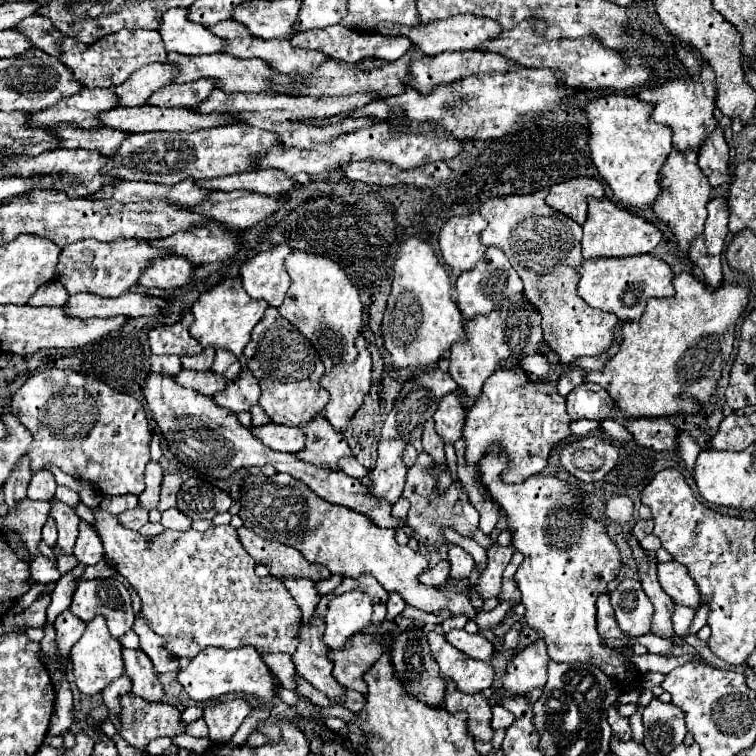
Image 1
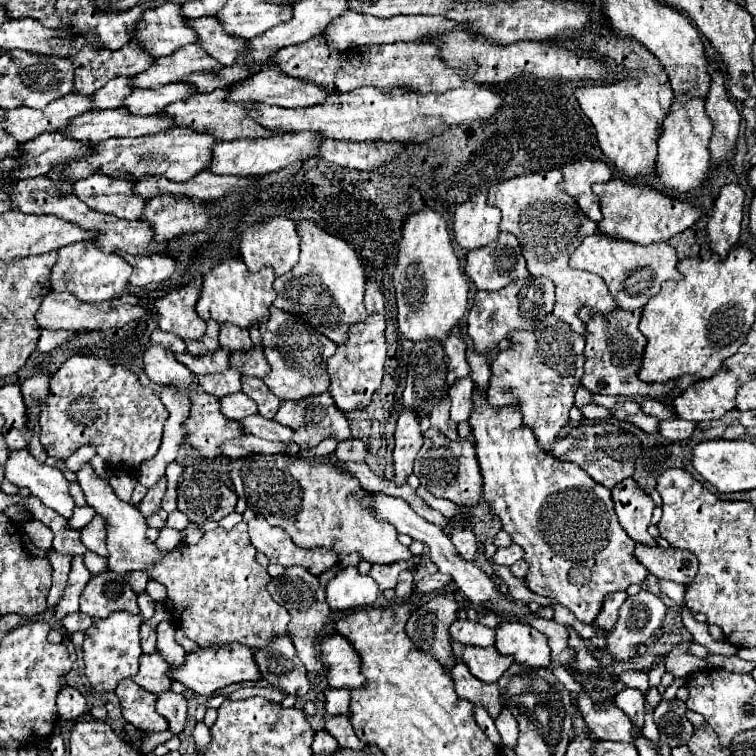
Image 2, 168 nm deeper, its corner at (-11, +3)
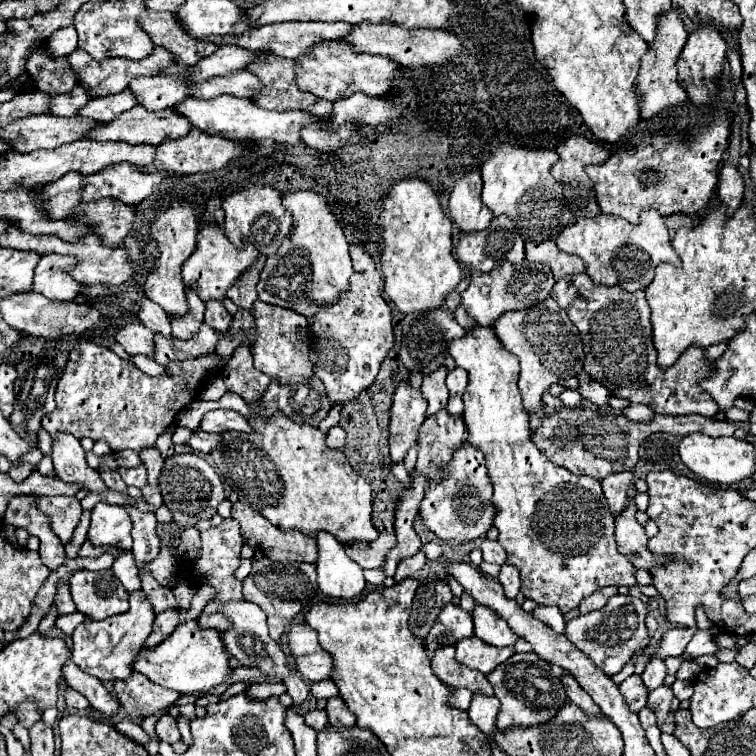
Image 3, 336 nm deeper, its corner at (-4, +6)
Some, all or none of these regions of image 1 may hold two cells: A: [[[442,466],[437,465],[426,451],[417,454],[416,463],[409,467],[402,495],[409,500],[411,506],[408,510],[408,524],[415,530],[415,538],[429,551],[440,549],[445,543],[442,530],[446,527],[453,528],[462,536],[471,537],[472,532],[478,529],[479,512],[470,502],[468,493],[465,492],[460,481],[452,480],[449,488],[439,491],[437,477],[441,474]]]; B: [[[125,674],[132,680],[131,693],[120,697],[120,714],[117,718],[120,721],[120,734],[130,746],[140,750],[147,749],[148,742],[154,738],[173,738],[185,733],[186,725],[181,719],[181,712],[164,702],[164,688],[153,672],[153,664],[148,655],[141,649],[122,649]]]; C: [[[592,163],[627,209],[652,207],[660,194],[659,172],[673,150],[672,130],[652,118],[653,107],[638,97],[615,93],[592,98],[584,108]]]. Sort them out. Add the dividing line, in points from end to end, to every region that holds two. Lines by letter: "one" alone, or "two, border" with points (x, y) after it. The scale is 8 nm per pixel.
A: one
B: two, border (130, 693), (134, 693), (146, 701), (163, 702)
C: one

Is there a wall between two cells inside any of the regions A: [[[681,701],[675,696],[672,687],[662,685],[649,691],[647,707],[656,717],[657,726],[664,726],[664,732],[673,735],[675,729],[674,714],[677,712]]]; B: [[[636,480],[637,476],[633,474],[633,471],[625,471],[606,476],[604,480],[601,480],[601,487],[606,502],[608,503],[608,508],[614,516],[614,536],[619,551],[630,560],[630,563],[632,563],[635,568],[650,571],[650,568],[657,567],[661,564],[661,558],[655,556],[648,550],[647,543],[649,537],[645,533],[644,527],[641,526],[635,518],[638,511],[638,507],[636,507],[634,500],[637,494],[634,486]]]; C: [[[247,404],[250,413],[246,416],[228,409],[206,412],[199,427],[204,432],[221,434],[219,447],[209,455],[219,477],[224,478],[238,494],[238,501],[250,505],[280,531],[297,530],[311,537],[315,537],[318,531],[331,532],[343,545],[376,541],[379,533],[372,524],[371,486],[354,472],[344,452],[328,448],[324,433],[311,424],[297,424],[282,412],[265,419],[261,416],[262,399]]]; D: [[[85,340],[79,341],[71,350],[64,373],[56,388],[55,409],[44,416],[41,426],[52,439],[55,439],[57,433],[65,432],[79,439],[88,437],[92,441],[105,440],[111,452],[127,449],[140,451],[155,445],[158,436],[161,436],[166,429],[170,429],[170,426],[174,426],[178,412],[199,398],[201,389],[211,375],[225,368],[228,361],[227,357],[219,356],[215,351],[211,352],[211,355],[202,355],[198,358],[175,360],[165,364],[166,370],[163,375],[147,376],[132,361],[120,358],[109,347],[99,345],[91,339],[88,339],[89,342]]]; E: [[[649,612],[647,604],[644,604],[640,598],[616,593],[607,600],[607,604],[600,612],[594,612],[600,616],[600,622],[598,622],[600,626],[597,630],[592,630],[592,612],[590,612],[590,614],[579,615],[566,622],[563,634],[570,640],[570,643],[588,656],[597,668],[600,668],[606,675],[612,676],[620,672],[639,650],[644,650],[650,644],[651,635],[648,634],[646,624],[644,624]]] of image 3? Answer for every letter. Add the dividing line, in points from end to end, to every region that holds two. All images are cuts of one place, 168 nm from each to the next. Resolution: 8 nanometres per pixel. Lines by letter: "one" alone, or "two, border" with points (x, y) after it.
A: one
B: two, border (633, 484), (626, 490), (626, 506), (614, 516)
C: two, border (245, 416), (251, 428), (249, 432), (231, 429), (220, 433)
D: one
E: one

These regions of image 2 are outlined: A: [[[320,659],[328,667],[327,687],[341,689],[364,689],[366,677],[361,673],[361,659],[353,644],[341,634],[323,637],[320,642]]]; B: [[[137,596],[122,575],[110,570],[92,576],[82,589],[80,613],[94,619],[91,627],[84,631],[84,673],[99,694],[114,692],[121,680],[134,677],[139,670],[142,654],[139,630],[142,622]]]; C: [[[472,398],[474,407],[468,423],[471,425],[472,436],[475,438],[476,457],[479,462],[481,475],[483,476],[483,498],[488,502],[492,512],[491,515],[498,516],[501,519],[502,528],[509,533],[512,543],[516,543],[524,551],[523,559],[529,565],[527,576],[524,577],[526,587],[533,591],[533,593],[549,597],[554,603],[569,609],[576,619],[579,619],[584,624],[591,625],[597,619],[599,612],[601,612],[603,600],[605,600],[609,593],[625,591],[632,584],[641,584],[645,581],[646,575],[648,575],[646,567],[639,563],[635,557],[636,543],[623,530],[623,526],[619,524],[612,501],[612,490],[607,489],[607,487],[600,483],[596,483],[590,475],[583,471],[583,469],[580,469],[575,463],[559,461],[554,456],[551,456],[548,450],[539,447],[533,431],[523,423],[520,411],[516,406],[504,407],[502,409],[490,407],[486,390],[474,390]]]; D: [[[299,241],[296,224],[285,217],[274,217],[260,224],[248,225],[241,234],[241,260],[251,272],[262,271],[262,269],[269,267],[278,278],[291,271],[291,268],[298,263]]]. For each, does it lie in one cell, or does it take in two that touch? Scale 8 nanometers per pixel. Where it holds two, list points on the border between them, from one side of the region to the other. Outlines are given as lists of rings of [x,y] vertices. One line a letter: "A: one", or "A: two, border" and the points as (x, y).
A: one
B: two, border (139, 615), (117, 610), (110, 612), (103, 618), (94, 620)
C: one
D: one

